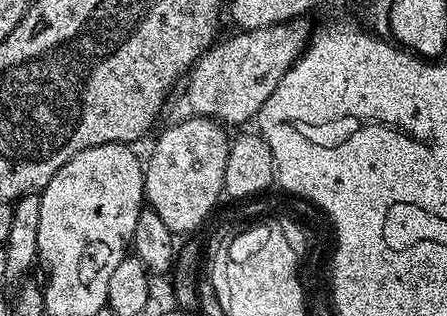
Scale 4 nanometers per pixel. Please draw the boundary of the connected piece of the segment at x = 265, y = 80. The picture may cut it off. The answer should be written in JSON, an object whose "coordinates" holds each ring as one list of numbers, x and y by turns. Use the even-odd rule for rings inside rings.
{"coordinates":[[302,21,277,23,264,29,238,31,231,39,224,39,215,42,209,51,205,51,185,76,184,82,177,92,177,95,179,94,177,115,179,120,217,119,223,125,246,123,249,119,251,122,264,105,264,101,268,101,268,97,272,97,272,93,276,89,276,85,280,85,284,73,288,73,290,66,302,56,308,46,308,34,306,35,306,27]]}

